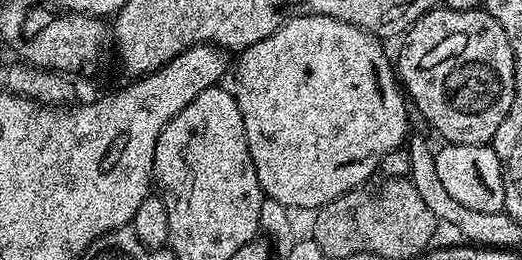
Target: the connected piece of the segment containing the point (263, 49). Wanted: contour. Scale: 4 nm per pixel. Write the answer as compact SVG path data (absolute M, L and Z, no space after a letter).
M297 16L288 23L281 24L275 32L268 34L260 42L248 46L237 57L238 77L234 80L232 91L234 99L240 106L240 114L244 118L244 134L248 138L248 150L252 154L252 162L256 166L256 178L260 178L260 186L267 197L275 199L289 210L295 208L310 208L317 210L332 202L337 196L342 196L354 188L361 188L371 179L370 175L378 172L378 163L388 150L396 150L407 143L411 131L410 120L406 117L408 100L400 87L395 65L382 53L383 41L371 32L360 30L348 22L340 22L336 18L323 16Z

